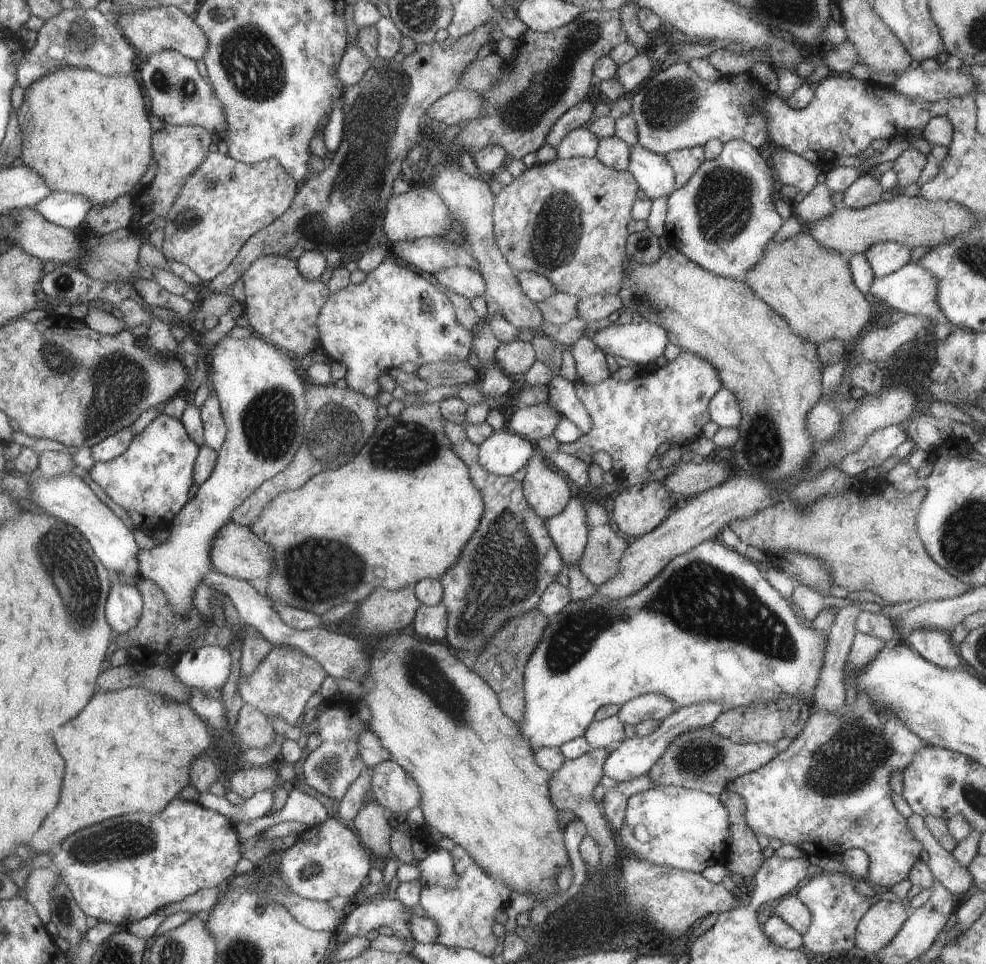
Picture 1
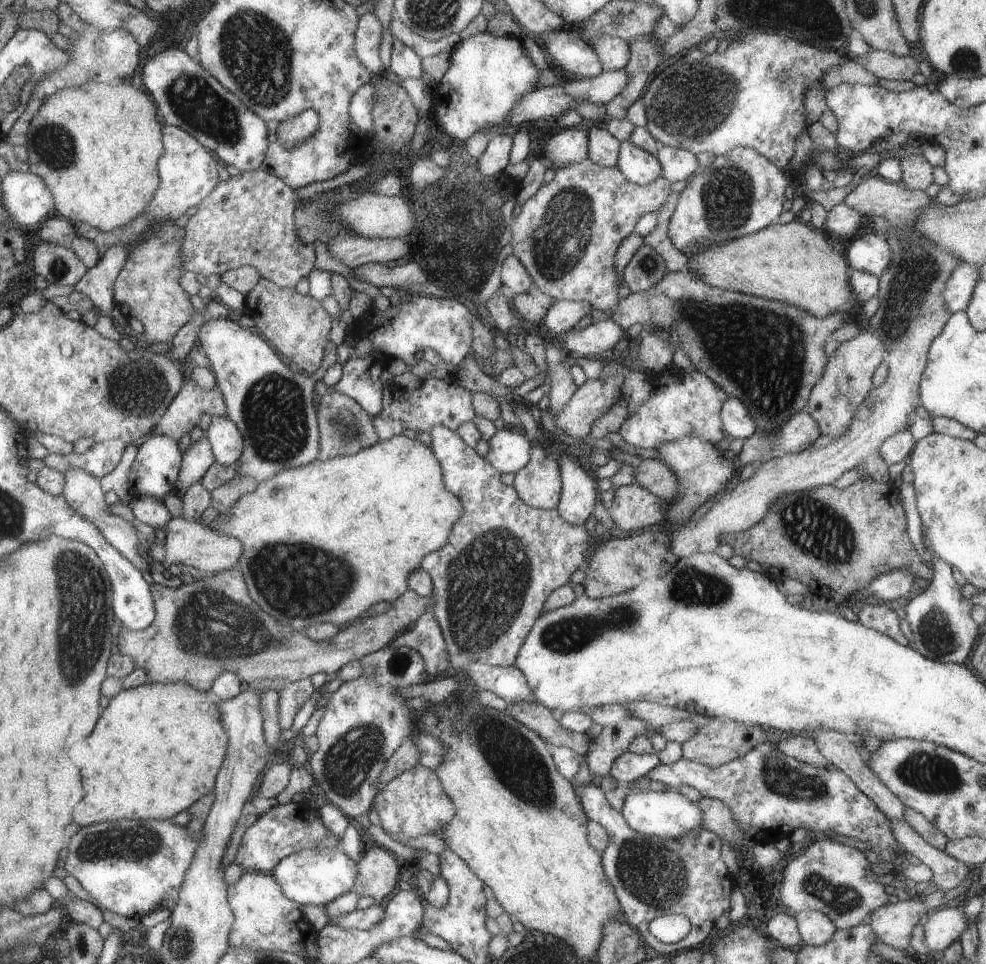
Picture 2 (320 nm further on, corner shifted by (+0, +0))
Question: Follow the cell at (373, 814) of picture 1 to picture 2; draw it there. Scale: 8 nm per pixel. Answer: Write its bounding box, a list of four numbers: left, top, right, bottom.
[354,844,401,903]

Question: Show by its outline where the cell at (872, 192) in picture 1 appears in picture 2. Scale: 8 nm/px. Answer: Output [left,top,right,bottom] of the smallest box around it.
[668,176,964,559]

